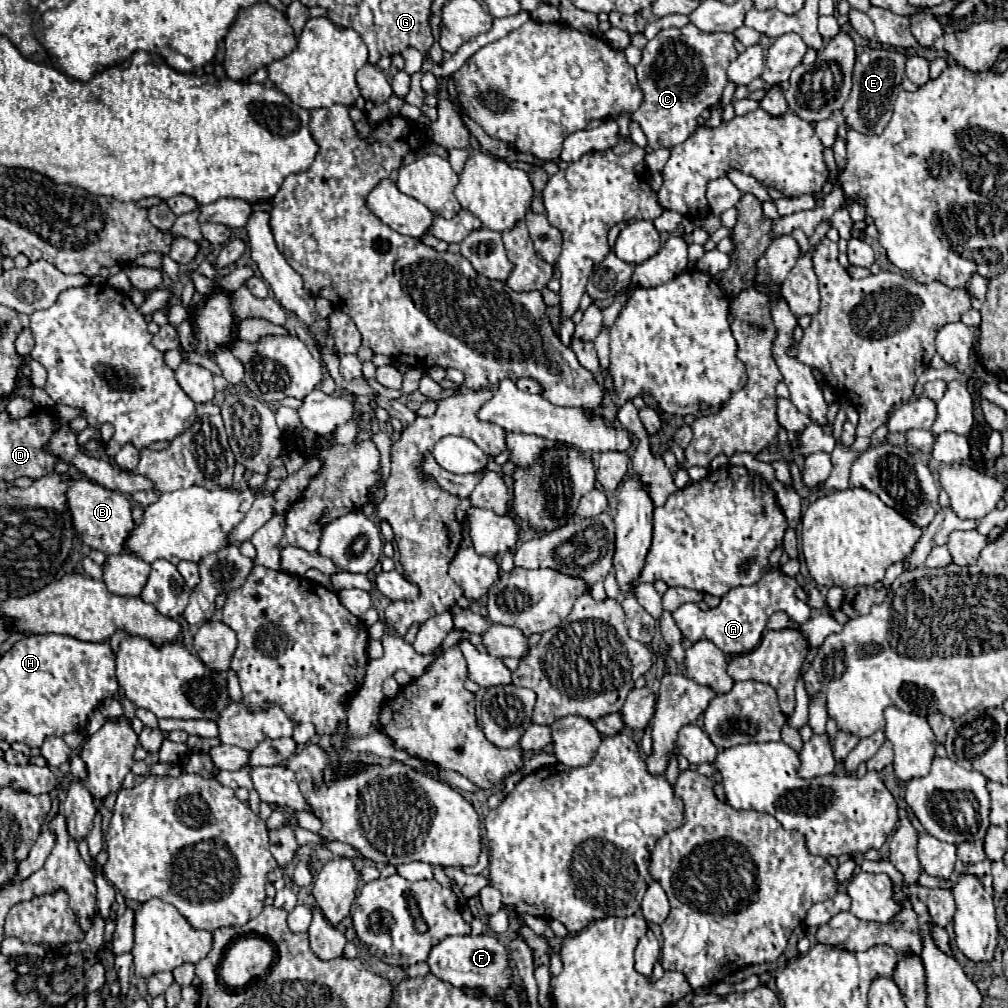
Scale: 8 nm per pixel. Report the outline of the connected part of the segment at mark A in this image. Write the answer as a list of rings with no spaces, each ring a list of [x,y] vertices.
[[[775,568],[769,574],[763,574],[763,578],[753,586],[733,588],[731,592],[727,592],[721,598],[721,604],[717,608],[711,608],[707,612],[703,612],[697,604],[679,606],[673,612],[673,620],[679,626],[681,634],[691,642],[707,638],[719,650],[723,650],[723,654],[745,654],[745,652],[751,652],[761,642],[761,634],[765,630],[765,624],[773,612],[783,610],[797,624],[807,622],[811,608],[805,602],[795,598],[795,588],[797,588],[795,578],[789,578],[789,576],[781,574],[779,568]]]

